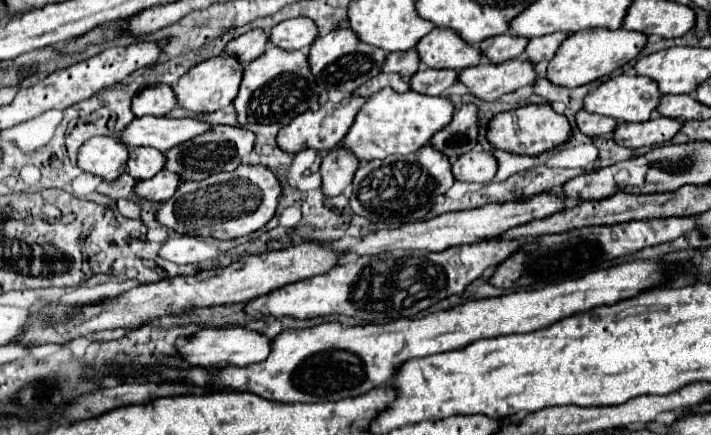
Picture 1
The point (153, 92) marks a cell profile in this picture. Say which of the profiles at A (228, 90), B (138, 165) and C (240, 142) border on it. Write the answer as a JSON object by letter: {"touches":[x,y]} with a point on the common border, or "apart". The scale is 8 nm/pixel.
{"A":{"touches":[174,94]},"B":"apart","C":"apart"}

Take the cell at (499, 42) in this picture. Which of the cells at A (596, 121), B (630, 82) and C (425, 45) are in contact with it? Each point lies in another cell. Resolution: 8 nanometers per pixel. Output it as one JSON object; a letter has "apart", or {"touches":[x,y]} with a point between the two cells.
{"A":"apart","B":"apart","C":{"touches":[480,52]}}

